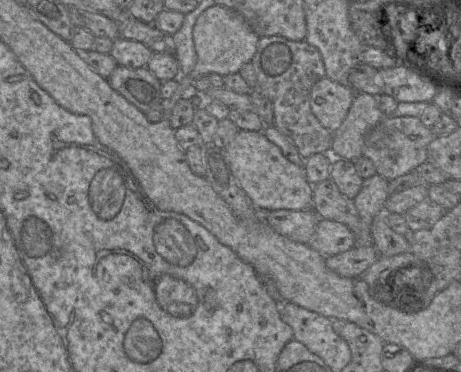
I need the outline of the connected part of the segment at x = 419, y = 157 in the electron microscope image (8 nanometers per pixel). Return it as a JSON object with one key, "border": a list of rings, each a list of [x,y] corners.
{"border":[[[384,116],[374,128],[367,134],[362,155],[370,159],[377,174],[391,181],[412,171],[418,165],[428,160],[428,145],[438,136],[432,132],[431,128],[422,124],[418,117],[390,117]]]}

